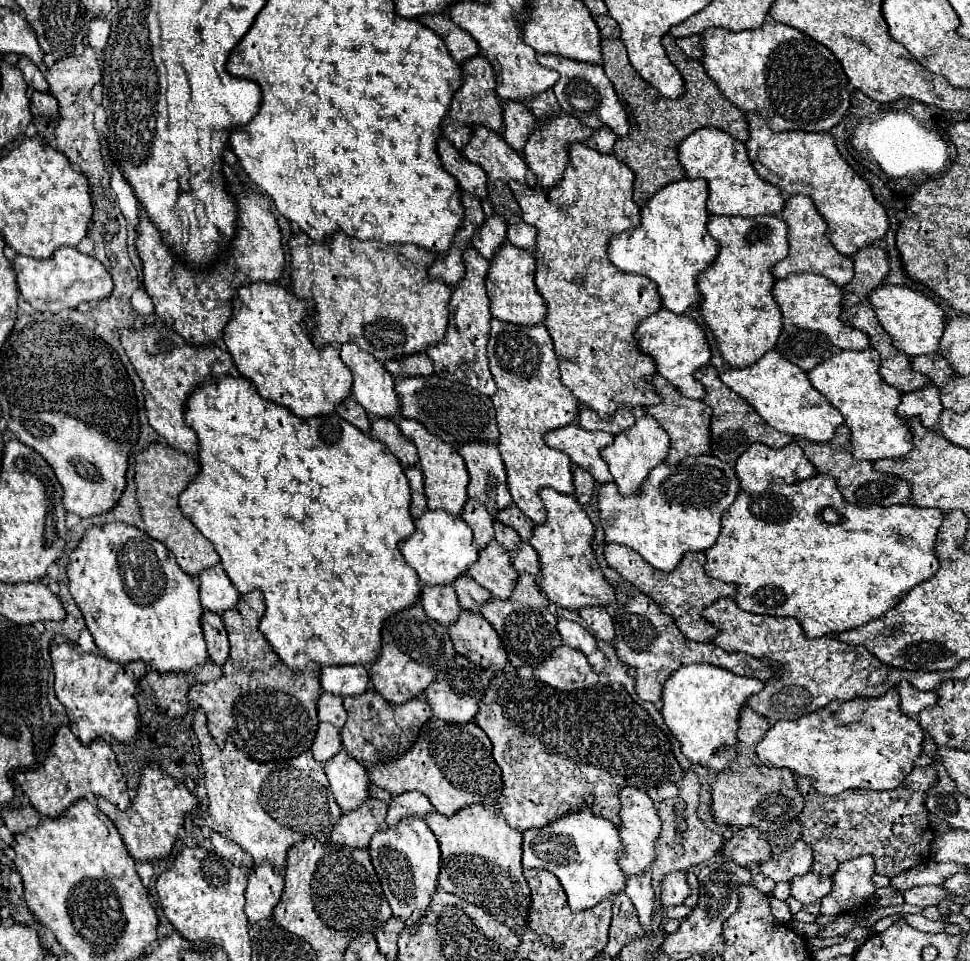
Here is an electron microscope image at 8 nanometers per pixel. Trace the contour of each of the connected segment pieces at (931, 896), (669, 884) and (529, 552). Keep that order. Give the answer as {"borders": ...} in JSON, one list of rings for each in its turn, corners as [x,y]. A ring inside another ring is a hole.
{"borders":[[[[922,885],[922,887],[912,887],[904,891],[904,901],[910,905],[918,905],[918,907],[930,907],[930,905],[938,905],[942,899],[946,899],[946,891],[944,887],[936,887],[936,885]]],[[[674,873],[672,877],[666,877],[662,881],[662,893],[660,893],[662,911],[682,905],[688,895],[690,895],[690,885],[686,881],[686,873]]],[[[520,543],[520,549],[516,551],[516,557],[512,561],[514,561],[514,567],[518,569],[518,573],[532,573],[532,575],[540,577],[540,557],[532,545]]]]}

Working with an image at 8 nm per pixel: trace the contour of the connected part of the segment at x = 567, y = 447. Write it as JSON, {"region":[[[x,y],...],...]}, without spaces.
{"region":[[[566,425],[562,429],[554,429],[548,433],[546,443],[558,451],[564,451],[566,455],[570,455],[570,459],[586,469],[588,473],[592,473],[592,477],[598,483],[612,483],[612,473],[606,465],[606,461],[602,459],[600,451],[614,443],[614,435],[612,433],[604,433],[604,431],[584,431],[580,425]]]}

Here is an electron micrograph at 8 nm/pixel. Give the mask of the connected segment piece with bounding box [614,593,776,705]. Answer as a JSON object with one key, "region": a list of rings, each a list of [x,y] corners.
{"region":[[[636,593],[624,609],[618,609],[618,613],[614,617],[614,625],[616,625],[614,647],[618,651],[618,659],[622,663],[626,663],[628,667],[636,669],[636,693],[640,699],[650,701],[654,705],[660,705],[662,689],[664,689],[664,683],[668,681],[668,677],[674,671],[678,671],[680,667],[690,665],[690,663],[710,663],[710,665],[728,669],[736,675],[748,675],[748,677],[762,679],[764,683],[768,683],[776,673],[772,669],[772,665],[762,659],[748,657],[744,653],[726,653],[724,649],[720,649],[714,643],[696,643],[696,641],[686,639],[682,635],[682,631],[678,629],[674,617],[664,613],[660,609],[660,605],[650,601],[644,593]]]}

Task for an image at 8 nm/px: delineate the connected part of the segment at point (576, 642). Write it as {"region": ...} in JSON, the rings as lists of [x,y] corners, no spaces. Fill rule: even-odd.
{"region":[[[560,619],[560,621],[558,621],[558,631],[560,631],[560,635],[562,635],[564,645],[568,645],[568,647],[572,647],[572,649],[578,649],[578,651],[582,651],[584,655],[590,655],[592,651],[598,649],[594,635],[592,635],[590,631],[586,631],[582,625],[574,623],[574,621]]]}

